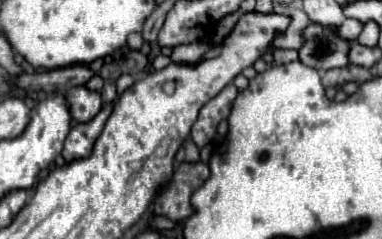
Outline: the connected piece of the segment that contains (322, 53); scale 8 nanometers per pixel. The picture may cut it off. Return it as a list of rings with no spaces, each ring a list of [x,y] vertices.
[[[310,25],[304,29],[306,43],[302,45],[300,61],[314,69],[334,69],[348,65],[350,43],[340,39],[334,29],[322,25]]]

